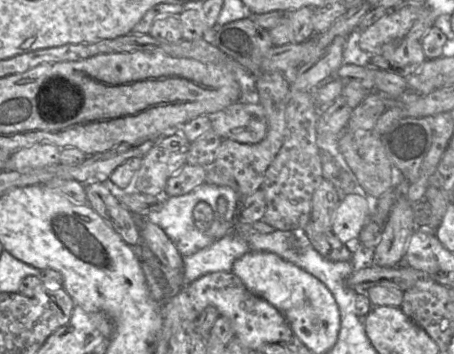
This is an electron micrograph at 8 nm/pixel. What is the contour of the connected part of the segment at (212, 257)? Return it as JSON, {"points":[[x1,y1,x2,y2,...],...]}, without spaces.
{"points":[[235,231,200,251,183,257,186,284,214,272,231,272,233,263,249,251,247,242]]}

